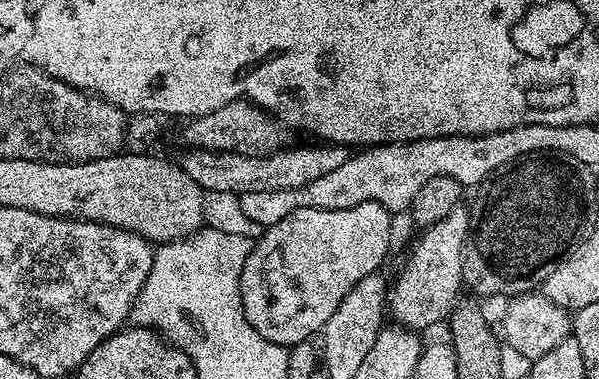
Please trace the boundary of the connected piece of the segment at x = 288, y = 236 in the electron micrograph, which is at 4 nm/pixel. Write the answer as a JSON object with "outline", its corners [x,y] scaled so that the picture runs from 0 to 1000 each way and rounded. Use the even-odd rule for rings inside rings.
{"outline":[[[621,530],[581,551],[497,551],[476,567],[469,588],[456,596],[456,615],[486,639],[472,636],[459,649],[452,636],[427,633],[402,715],[399,765],[409,842],[416,842],[416,852],[442,884],[442,894],[474,916],[524,892],[524,879],[528,887],[556,821],[563,821],[579,770],[603,747],[609,726],[634,718],[633,697],[653,657],[653,573],[654,554]],[[523,768],[548,768],[546,789],[526,789],[519,773]]]}

